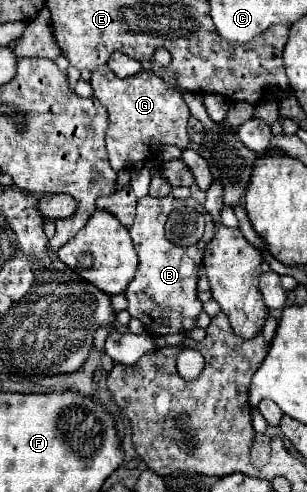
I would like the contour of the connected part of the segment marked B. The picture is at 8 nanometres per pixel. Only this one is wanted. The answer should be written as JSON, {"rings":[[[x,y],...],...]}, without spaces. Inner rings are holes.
{"rings":[[[145,196],[145,198],[139,200],[135,222],[129,228],[135,250],[139,254],[139,268],[137,268],[133,282],[125,290],[125,296],[127,296],[127,302],[129,302],[127,312],[133,318],[141,320],[145,332],[149,332],[153,336],[191,332],[195,328],[197,316],[201,314],[201,300],[197,298],[197,272],[199,272],[199,266],[201,266],[201,260],[203,260],[205,246],[213,238],[217,226],[213,224],[211,216],[207,214],[205,216],[205,234],[195,246],[179,248],[179,246],[171,244],[165,238],[163,226],[165,226],[167,216],[175,208],[183,208],[183,206],[197,210],[191,198],[177,200],[173,196],[165,196],[165,198]]]}

